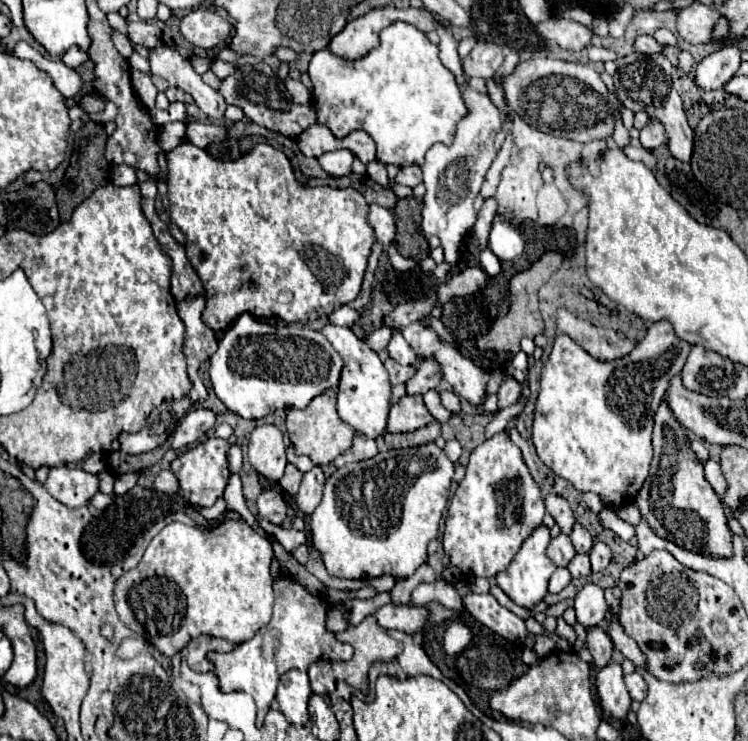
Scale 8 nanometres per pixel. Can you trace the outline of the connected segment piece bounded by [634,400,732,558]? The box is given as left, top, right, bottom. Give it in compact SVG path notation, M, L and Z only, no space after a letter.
M662 400L654 414L652 444L654 460L650 476L634 500L642 518L648 520L650 528L660 538L672 540L678 546L708 554L712 558L732 556L732 532L728 530L722 502L704 478L704 464L692 452L684 426L674 418L674 414L670 414L666 400Z

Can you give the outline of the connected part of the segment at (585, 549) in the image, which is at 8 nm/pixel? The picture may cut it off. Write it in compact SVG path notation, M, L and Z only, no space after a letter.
M580 524L574 526L574 530L570 534L570 540L572 540L572 544L574 544L578 554L588 554L592 550L592 544L594 544L592 536L588 534L588 530L584 530Z

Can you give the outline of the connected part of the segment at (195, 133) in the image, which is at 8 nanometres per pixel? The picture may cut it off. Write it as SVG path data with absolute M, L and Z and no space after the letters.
M188 122L186 140L194 146L206 148L210 142L222 142L226 138L226 128L216 124L202 124L202 122Z

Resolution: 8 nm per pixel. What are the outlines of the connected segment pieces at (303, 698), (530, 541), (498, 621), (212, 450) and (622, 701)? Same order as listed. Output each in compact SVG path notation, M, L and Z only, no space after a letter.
M290 670L280 678L276 702L288 722L308 724L308 700L312 696L308 674L300 670Z
M538 526L522 544L520 552L514 556L512 564L504 570L496 574L496 584L504 590L504 594L518 606L530 608L538 602L542 602L546 590L548 590L548 580L554 574L556 566L552 564L552 560L546 556L546 546L550 542L550 530L546 526Z
M468 592L462 598L462 602L466 606L466 612L476 622L488 626L496 634L500 634L500 636L512 634L512 640L518 640L518 642L524 642L528 638L530 632L528 632L524 620L518 618L516 614L512 614L510 610L506 610L504 606L500 606L492 594Z
M210 436L204 442L200 442L198 446L190 448L186 454L178 456L170 468L174 468L178 480L180 480L180 492L184 494L184 498L194 504L194 506L212 506L226 488L230 470L228 470L228 460L226 460L226 452L228 452L230 444L222 438Z
M610 662L596 676L596 690L600 696L600 706L606 716L624 720L630 710L630 694L622 680L622 666Z

